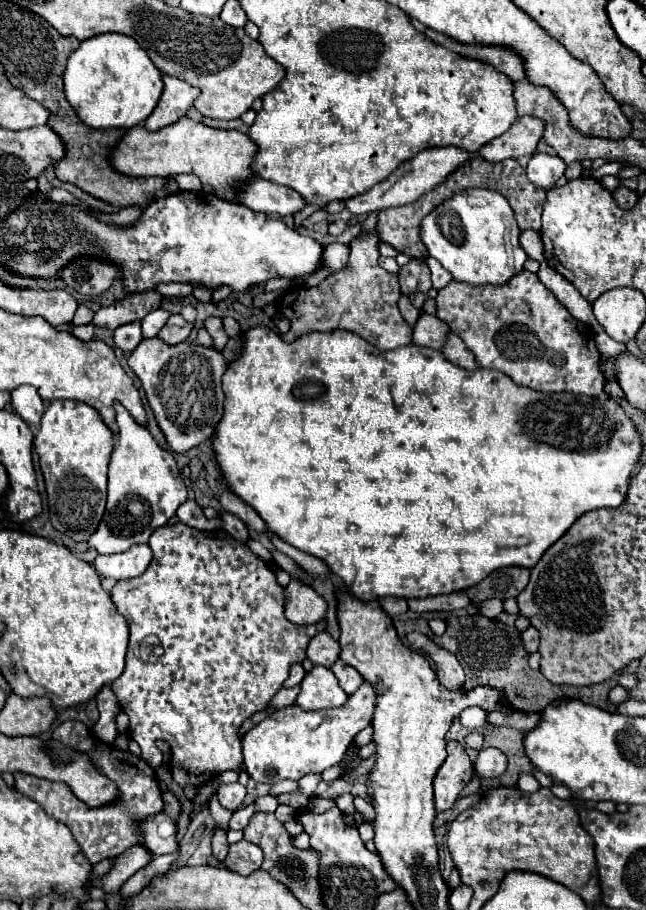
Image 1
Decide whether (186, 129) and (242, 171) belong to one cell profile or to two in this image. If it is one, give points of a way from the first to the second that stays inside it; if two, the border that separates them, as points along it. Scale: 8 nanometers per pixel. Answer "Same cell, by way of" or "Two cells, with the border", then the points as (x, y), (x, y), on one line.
Same cell, by way of (192, 141), (223, 168)

